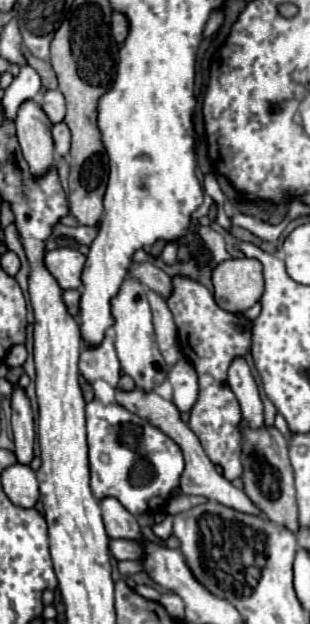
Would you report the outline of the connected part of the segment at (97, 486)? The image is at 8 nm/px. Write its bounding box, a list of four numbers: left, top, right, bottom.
[87,399,183,515]

